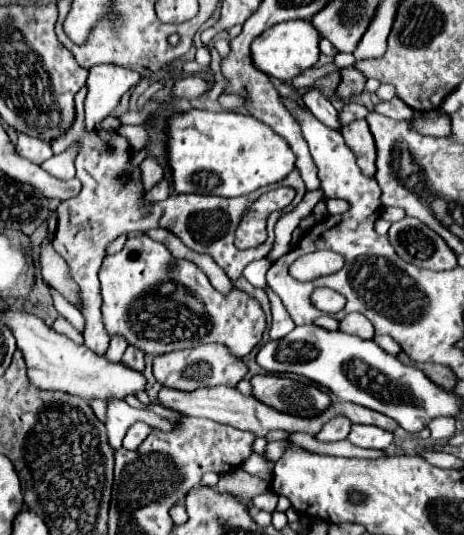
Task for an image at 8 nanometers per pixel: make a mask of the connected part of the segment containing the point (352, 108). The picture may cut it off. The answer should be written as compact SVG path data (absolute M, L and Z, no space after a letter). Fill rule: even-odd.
M349 101L349 103L345 103L345 107L343 107L343 111L341 111L341 125L347 125L347 121L355 121L355 119L365 119L365 115L367 115L369 111L367 111L367 107L363 107L361 103L357 103L357 101Z

